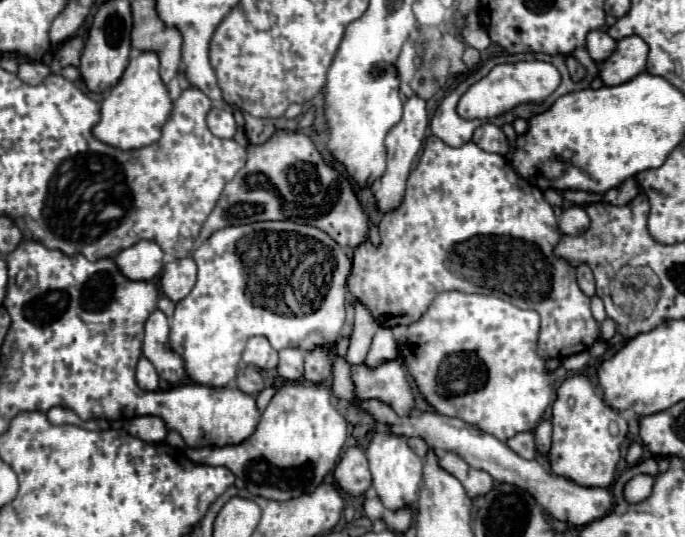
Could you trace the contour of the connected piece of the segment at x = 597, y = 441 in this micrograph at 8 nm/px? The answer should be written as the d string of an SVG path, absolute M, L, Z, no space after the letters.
M575 374L563 380L553 402L553 446L549 464L555 474L575 480L583 486L609 488L613 484L615 466L621 458L621 444L627 436L627 422L619 410L611 408L595 390L585 374Z

